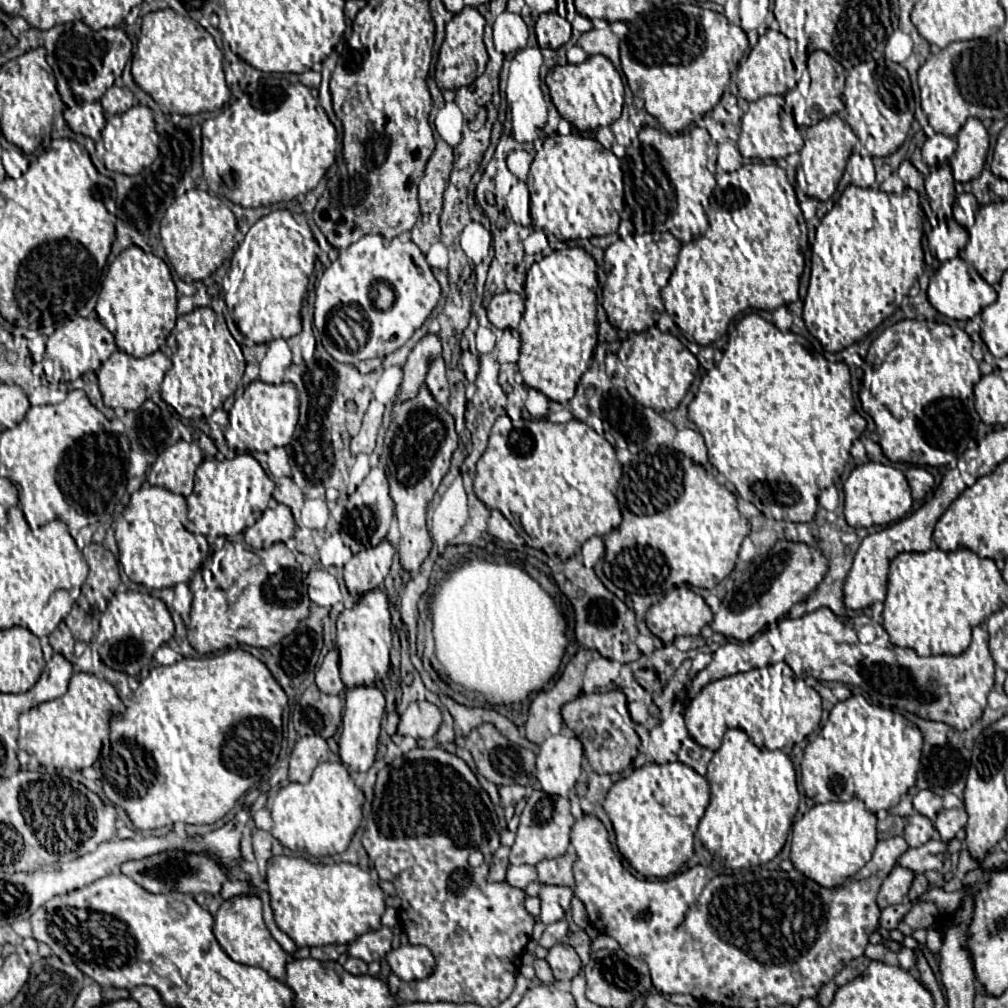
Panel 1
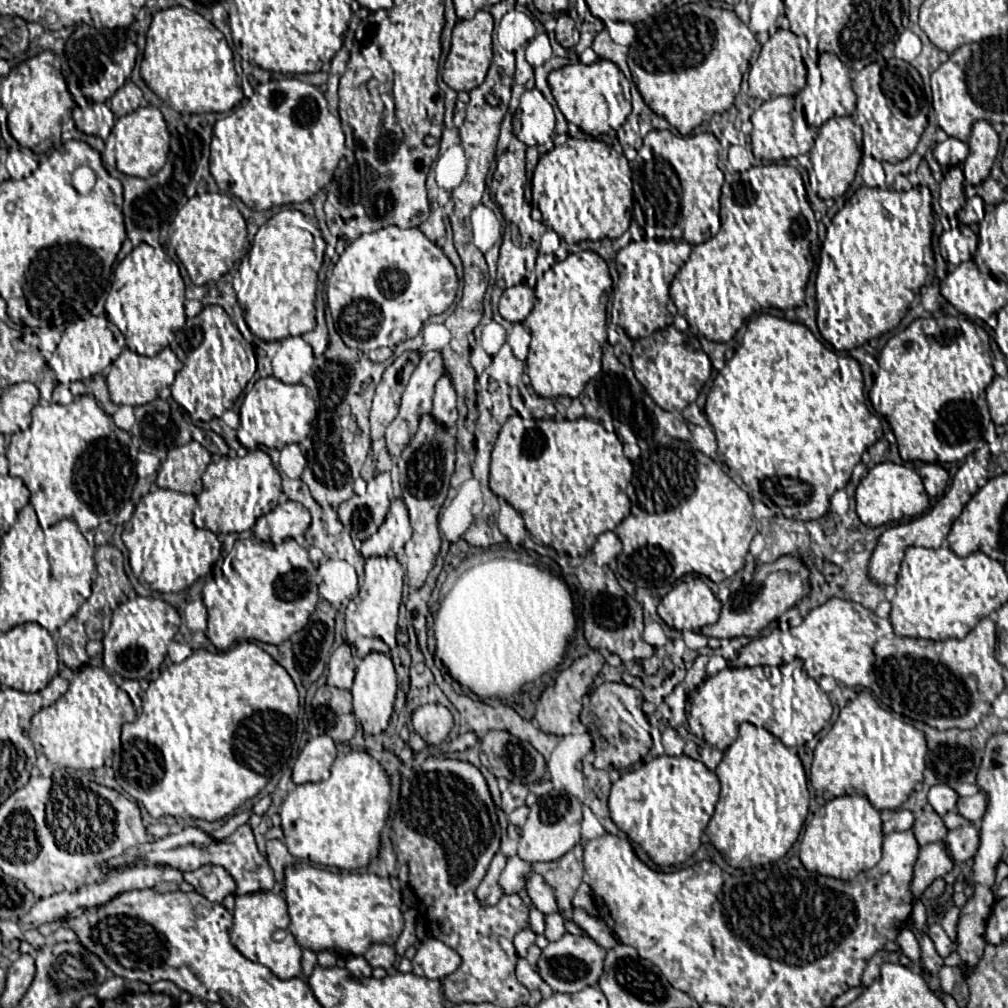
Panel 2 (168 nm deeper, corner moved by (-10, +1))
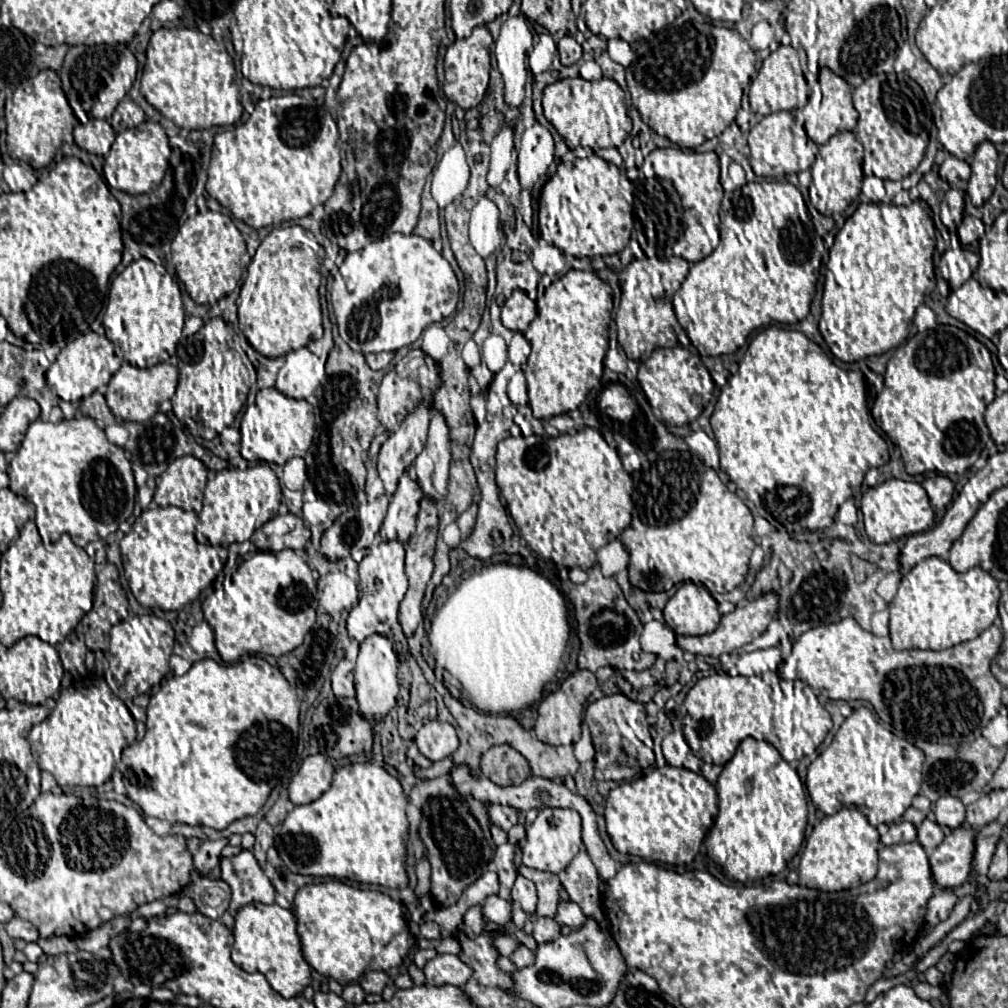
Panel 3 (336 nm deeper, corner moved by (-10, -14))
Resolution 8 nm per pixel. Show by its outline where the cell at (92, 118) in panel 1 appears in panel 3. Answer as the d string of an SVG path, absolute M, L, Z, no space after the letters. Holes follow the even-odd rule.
M90 117L86 124L78 120L73 130L73 137L76 145L89 153L107 156L116 133L106 120L96 120Z

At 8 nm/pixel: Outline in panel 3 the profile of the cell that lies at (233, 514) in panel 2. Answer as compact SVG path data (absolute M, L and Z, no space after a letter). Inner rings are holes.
M267 463L235 469L227 467L207 483L203 509L199 513L199 525L196 527L195 538L201 544L231 545L247 541L257 527L267 523L277 515L281 505L281 485L277 475Z

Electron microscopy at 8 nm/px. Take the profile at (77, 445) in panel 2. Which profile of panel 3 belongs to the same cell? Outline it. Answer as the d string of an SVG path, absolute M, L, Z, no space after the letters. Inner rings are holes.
M75 417L75 419L63 419L59 423L49 421L33 421L29 425L29 431L25 433L25 439L13 457L9 465L10 483L9 489L13 493L23 495L37 507L35 523L39 527L41 539L46 546L56 542L63 533L67 533L75 545L85 547L91 541L105 539L109 533L119 529L121 521L127 521L133 513L133 501L135 501L135 481L133 481L133 469L125 461L125 453L121 447L107 441L105 433L95 425L91 417Z

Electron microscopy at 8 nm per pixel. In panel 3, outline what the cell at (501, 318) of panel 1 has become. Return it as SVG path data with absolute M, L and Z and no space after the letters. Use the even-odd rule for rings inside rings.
M513 291L513 295L501 307L501 321L511 331L525 331L537 315L536 301L529 299L525 291Z

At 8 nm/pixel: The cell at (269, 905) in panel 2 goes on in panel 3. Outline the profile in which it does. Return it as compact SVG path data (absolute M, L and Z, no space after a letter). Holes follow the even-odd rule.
M249 903L241 907L241 911L235 915L235 927L233 927L233 963L241 969L253 973L261 971L271 987L281 993L283 997L295 997L301 995L307 985L311 985L311 967L303 957L301 951L301 939L297 935L297 919L293 911L279 907L277 903L263 905L263 903Z

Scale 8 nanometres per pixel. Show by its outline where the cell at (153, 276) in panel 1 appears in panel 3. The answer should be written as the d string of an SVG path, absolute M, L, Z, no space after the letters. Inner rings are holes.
M141 257L121 271L110 284L103 317L107 338L119 345L133 367L153 367L175 355L185 321L181 289L163 265Z

